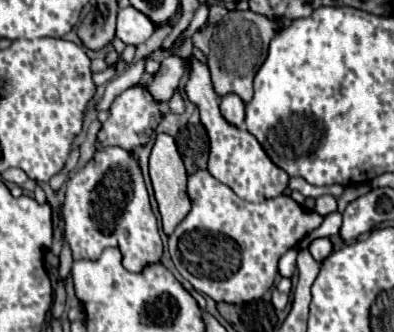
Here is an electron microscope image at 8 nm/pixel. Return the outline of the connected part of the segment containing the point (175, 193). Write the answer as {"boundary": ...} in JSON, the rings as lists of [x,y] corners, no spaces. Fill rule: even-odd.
{"boundary":[[[157,134],[155,138],[155,144],[153,144],[153,150],[151,150],[151,156],[149,156],[149,174],[151,174],[151,182],[153,182],[153,190],[155,190],[155,198],[157,198],[157,204],[159,204],[159,212],[161,212],[161,224],[163,224],[163,230],[167,234],[171,234],[175,230],[175,226],[189,214],[191,210],[191,202],[189,202],[189,196],[187,196],[187,172],[185,172],[185,166],[183,166],[183,160],[177,152],[177,144],[173,140],[173,136],[169,134]]]}

